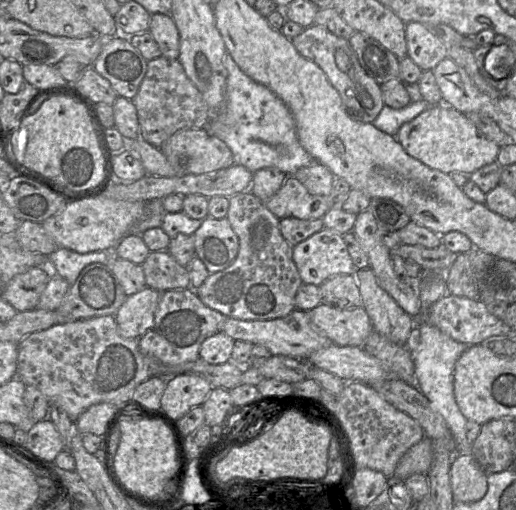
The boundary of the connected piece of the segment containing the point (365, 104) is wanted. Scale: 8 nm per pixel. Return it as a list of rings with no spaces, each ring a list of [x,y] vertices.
[[[311,25],[291,39],[297,51],[316,63],[326,74],[330,83],[341,96],[347,115],[361,123],[372,123],[384,107],[381,86],[360,65],[349,40],[336,36],[327,28]]]

